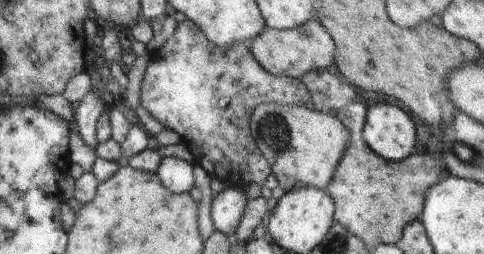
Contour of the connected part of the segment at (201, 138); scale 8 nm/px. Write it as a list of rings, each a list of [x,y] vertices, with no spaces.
[[[185,20],[180,22],[175,30],[175,33],[170,36],[167,41],[158,49],[149,52],[150,61],[146,68],[145,74],[140,84],[140,101],[141,106],[154,116],[159,122],[163,124],[166,128],[173,129],[176,133],[181,136],[181,142],[183,142],[187,148],[190,150],[191,154],[194,156],[194,160],[202,166],[207,174],[211,178],[219,178],[221,181],[225,182],[229,187],[238,187],[243,189],[249,183],[257,183],[259,186],[265,185],[267,177],[272,174],[270,164],[267,159],[263,156],[263,153],[257,148],[250,128],[250,116],[254,111],[256,106],[262,103],[287,103],[291,105],[305,105],[307,108],[314,109],[312,105],[308,90],[305,85],[299,79],[291,79],[284,76],[275,76],[270,72],[267,72],[258,62],[255,60],[253,53],[250,51],[249,45],[241,41],[235,41],[229,50],[222,49],[220,46],[213,44],[205,33],[192,21]]]

